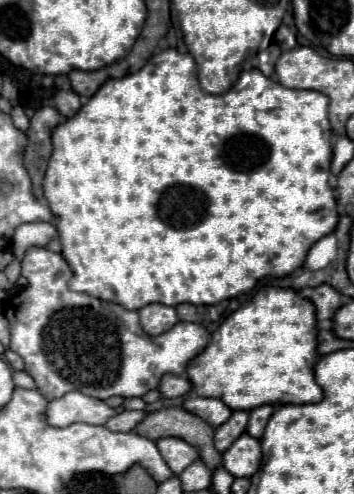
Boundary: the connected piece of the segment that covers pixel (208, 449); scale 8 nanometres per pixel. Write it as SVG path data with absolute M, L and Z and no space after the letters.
M180 406L162 408L158 412L148 414L136 426L136 432L150 440L158 440L166 436L182 438L198 450L198 456L206 462L210 470L216 470L222 464L222 454L214 448L214 428Z

